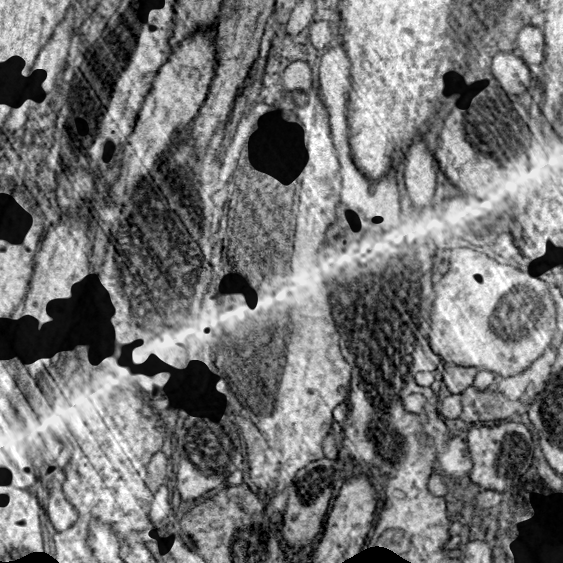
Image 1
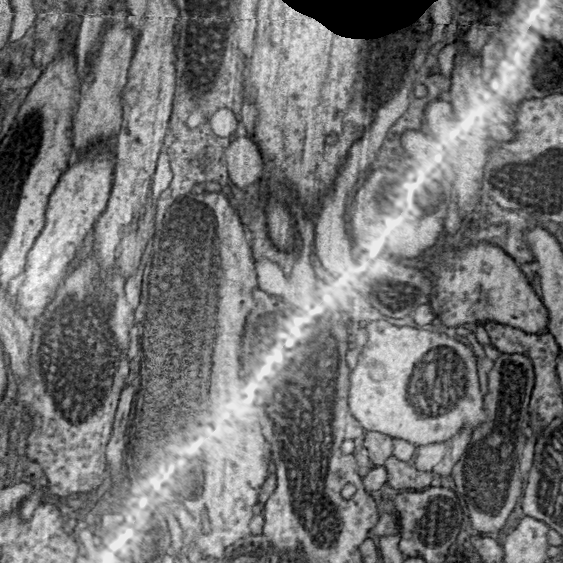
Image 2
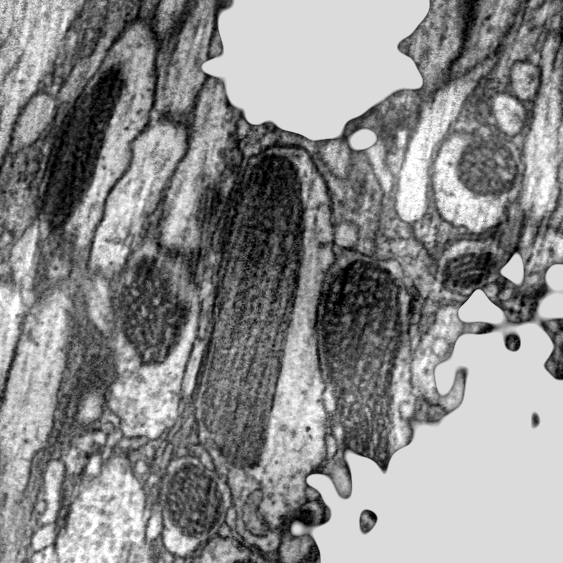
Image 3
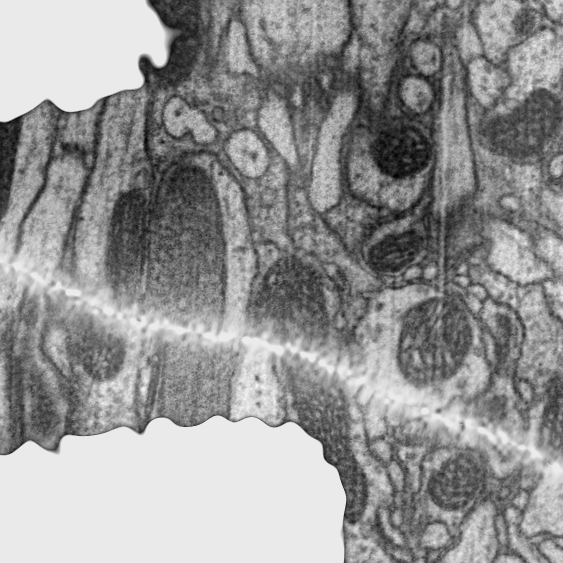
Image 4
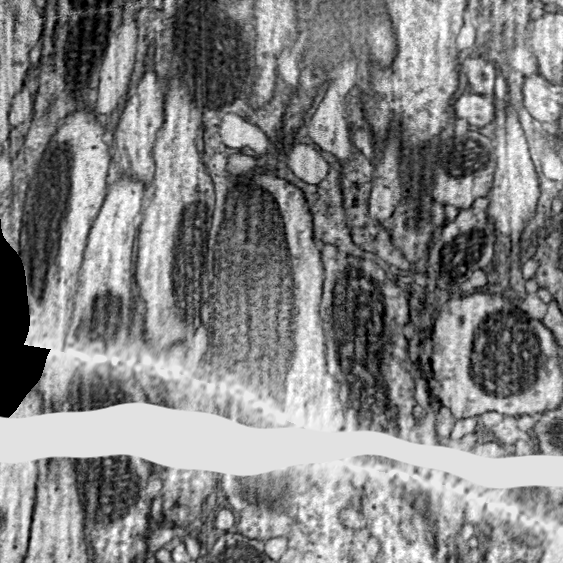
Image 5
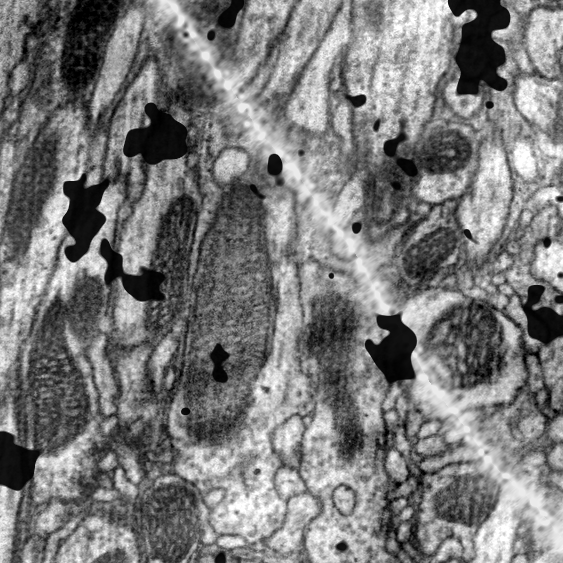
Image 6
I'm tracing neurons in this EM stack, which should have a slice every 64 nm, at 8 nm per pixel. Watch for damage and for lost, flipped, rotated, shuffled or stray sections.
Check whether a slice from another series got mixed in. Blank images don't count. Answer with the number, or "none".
none

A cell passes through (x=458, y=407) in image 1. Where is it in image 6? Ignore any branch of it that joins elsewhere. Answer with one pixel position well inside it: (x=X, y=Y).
(x=396, y=465)

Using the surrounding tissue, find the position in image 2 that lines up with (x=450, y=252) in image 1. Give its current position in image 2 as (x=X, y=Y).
(x=365, y=323)

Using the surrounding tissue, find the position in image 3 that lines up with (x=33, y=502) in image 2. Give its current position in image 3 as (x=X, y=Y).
(x=103, y=446)

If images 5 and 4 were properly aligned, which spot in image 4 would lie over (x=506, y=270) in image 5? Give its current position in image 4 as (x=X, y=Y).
(x=441, y=267)

